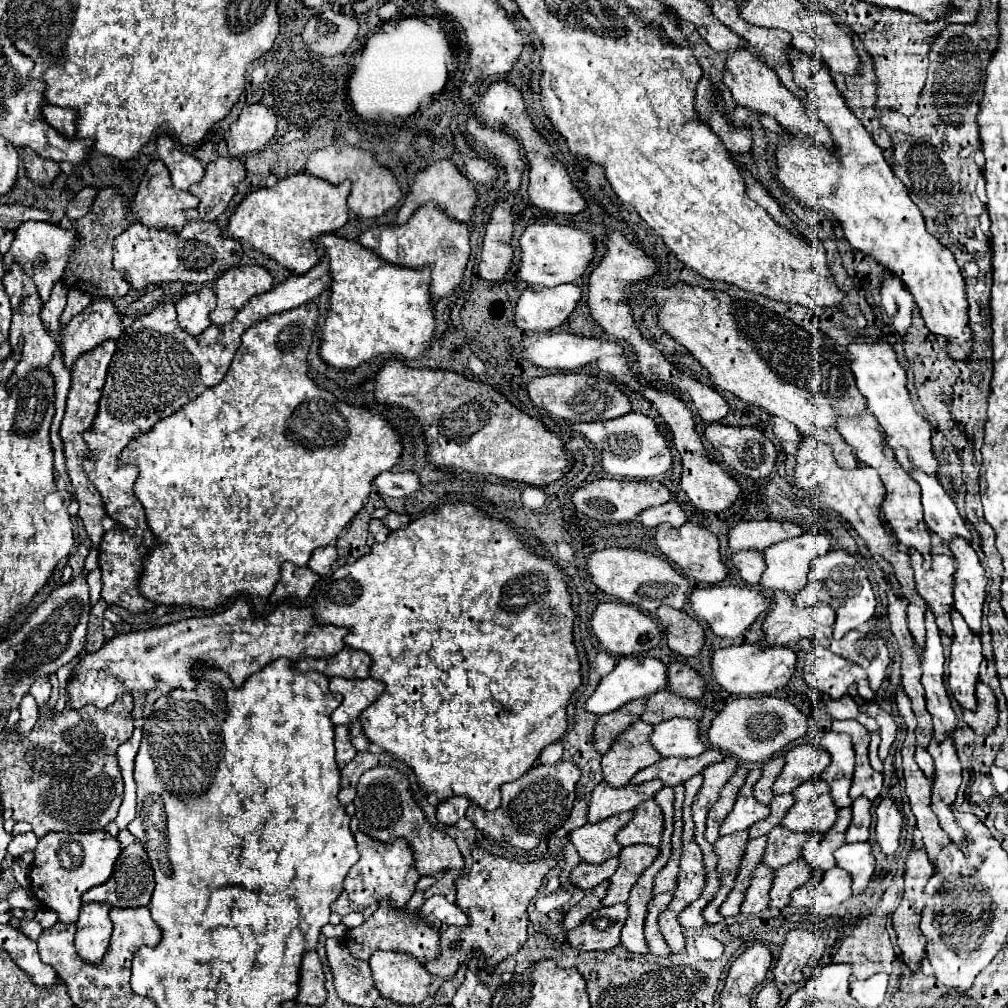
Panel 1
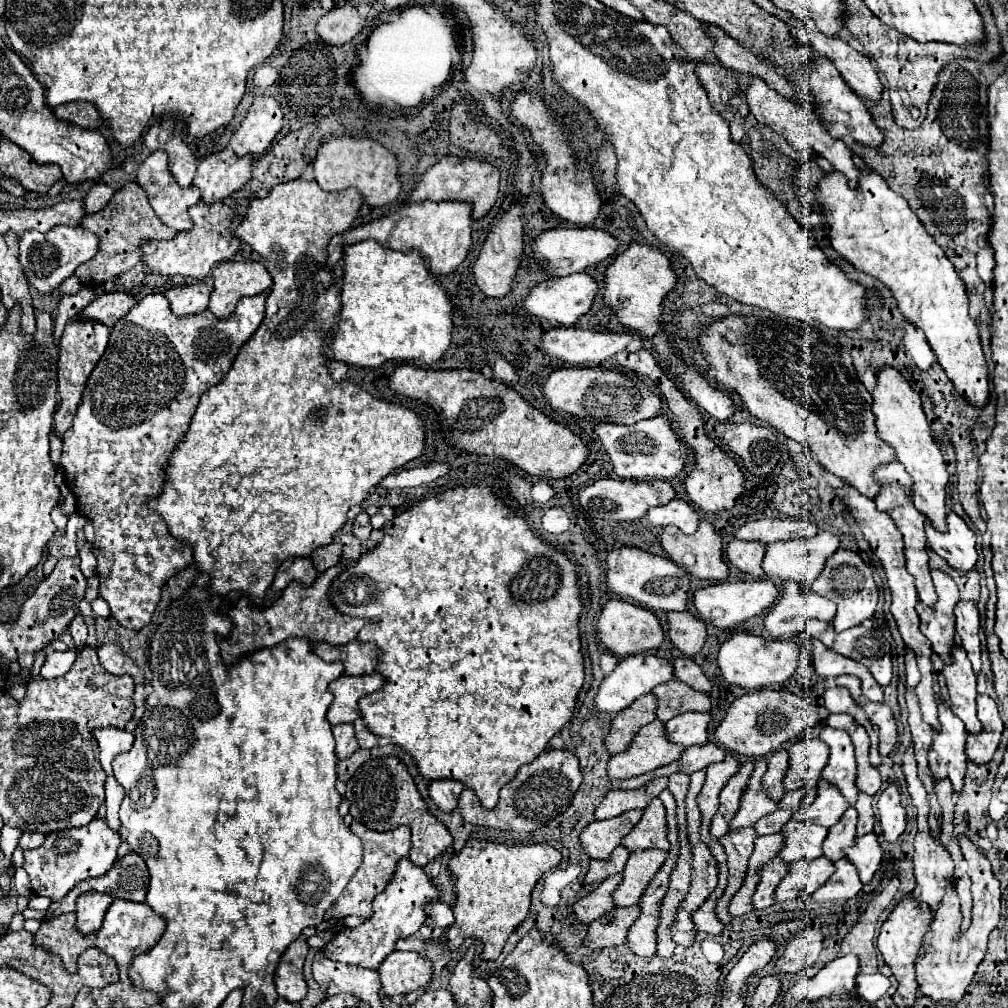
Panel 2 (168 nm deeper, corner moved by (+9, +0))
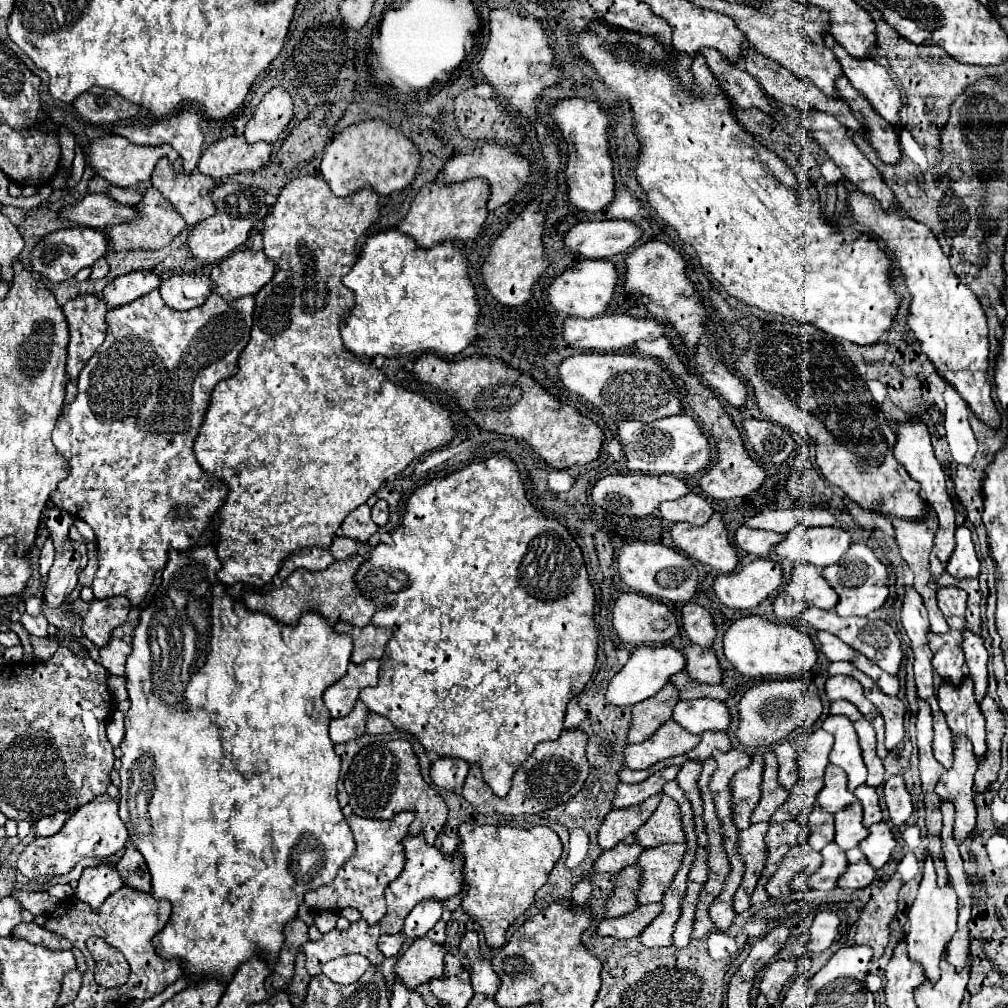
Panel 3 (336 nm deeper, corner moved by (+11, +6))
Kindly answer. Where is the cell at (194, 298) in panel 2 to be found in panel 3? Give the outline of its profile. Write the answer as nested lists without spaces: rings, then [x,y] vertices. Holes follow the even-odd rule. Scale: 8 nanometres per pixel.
[[[179,274],[161,282],[159,292],[169,308],[189,310],[205,302],[213,282],[207,274]]]

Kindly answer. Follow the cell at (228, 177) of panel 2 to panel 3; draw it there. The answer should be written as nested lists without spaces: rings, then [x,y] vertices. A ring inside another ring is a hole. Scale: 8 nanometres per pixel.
[[[231,136],[211,144],[203,152],[197,168],[201,174],[213,178],[215,182],[223,182],[223,178],[227,176],[259,170],[269,160],[269,156],[271,144],[247,144],[243,136]]]

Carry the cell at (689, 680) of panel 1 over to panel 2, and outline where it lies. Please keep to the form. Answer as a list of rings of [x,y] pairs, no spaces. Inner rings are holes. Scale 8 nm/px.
[[[675,658],[673,666],[675,666],[675,678],[677,680],[681,680],[681,682],[685,682],[691,688],[701,690],[701,692],[711,690],[711,680],[705,676],[703,668],[695,660],[691,660],[691,658]]]

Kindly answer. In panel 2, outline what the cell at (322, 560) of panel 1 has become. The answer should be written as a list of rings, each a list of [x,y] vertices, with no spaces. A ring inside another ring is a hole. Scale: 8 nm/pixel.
[[[331,542],[329,546],[317,548],[315,554],[311,556],[311,560],[315,560],[315,568],[319,572],[325,572],[327,568],[335,566],[341,560],[341,544],[339,542]]]

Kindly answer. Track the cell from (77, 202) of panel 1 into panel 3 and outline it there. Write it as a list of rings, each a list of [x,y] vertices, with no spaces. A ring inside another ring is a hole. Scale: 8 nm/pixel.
[[[111,186],[107,190],[109,198],[115,198],[115,202],[119,204],[129,204],[133,206],[137,200],[141,200],[141,190],[137,188],[119,188],[119,186]]]

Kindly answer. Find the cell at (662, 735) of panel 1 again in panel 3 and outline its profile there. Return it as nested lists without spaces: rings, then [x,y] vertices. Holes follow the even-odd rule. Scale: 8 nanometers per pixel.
[[[687,700],[673,708],[673,720],[691,734],[703,734],[707,730],[727,730],[729,710],[719,700]]]

